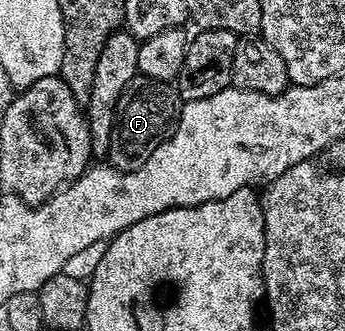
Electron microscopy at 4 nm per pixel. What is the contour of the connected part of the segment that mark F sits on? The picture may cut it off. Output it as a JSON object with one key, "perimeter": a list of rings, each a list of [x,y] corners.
{"perimeter":[[[140,74],[119,94],[119,102],[113,119],[111,142],[109,143],[108,163],[120,172],[134,172],[155,154],[163,141],[173,135],[177,120],[181,116],[183,101],[173,84],[164,84]]]}

